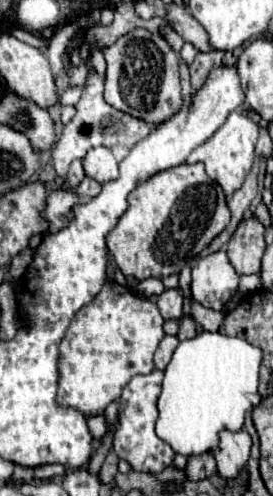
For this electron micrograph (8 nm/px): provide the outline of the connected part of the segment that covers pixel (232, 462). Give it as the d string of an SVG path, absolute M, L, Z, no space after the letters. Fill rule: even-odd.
M245 429L221 431L219 447L213 451L217 459L217 471L223 479L233 479L245 467L251 453L251 437Z

